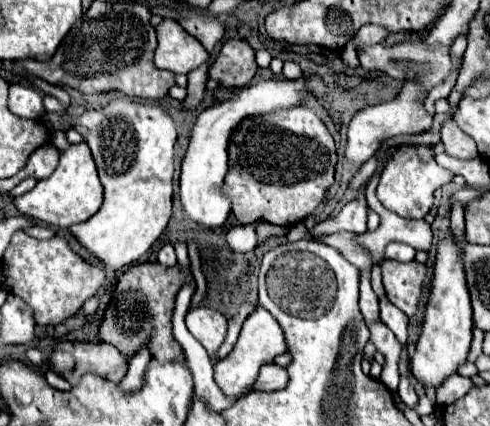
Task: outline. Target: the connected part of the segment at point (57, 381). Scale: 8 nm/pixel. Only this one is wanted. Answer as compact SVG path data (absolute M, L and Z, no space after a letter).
M48 369L48 371L46 371L46 379L50 381L50 385L52 385L54 389L60 389L60 391L68 391L68 389L70 389L70 383L68 383L60 373L56 373L54 369Z

